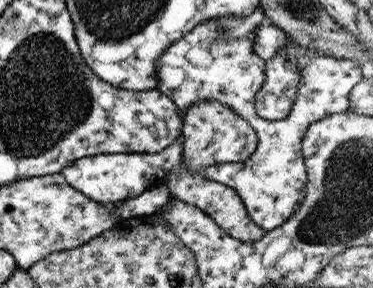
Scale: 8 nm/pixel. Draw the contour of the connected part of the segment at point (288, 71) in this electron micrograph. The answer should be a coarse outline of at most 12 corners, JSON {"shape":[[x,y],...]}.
{"shape":[[287,35],[277,59],[265,62],[255,109],[285,119],[295,103],[301,69],[287,61]]}

